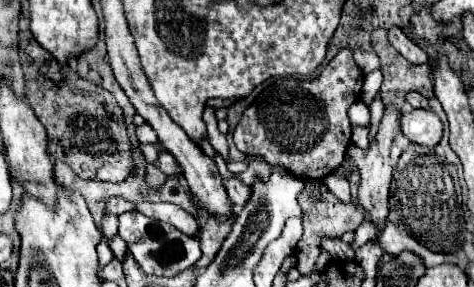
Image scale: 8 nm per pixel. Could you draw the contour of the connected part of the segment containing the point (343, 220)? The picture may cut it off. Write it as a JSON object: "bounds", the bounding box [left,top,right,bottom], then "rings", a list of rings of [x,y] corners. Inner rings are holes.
{"bounds":[296,182,362,254],"rings":[[[306,182],[302,196],[298,196],[300,206],[308,212],[308,216],[306,216],[304,236],[298,242],[296,250],[318,254],[320,238],[324,234],[332,238],[340,238],[344,232],[356,230],[362,222],[362,212],[358,212],[358,206],[354,204],[340,202],[330,190],[322,192],[322,200],[318,200],[318,204],[310,204],[308,194],[312,190],[312,184],[314,182]]]}

